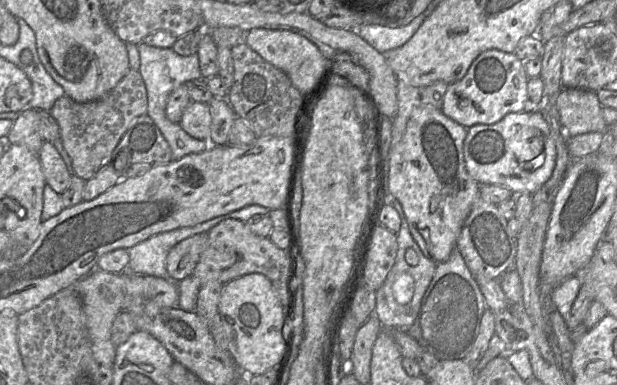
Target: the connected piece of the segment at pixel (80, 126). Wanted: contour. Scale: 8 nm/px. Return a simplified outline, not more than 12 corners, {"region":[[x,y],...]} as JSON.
{"region":[[133,69],[101,99],[57,99],[50,115],[75,174],[108,163],[147,114]]}

